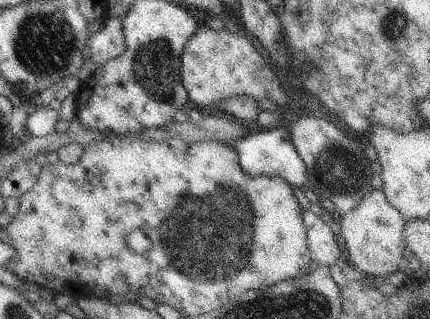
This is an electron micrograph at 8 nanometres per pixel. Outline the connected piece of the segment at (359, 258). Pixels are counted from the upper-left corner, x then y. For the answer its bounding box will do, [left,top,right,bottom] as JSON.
[337,190,407,278]

